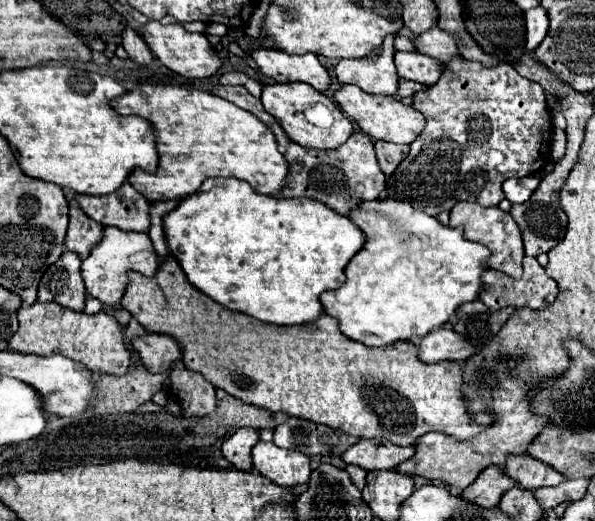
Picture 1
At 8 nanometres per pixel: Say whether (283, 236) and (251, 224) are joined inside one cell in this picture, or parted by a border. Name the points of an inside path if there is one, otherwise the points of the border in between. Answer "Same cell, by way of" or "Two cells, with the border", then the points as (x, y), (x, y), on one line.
Same cell, by way of (275, 232), (261, 229)

